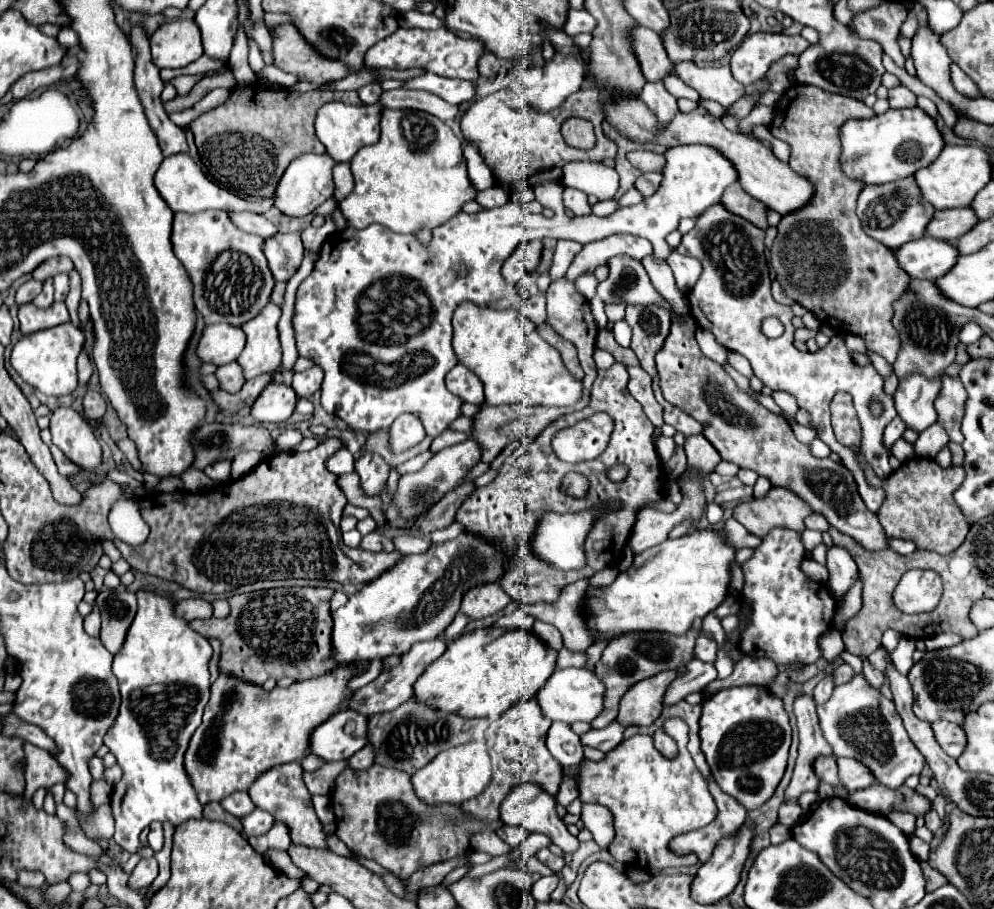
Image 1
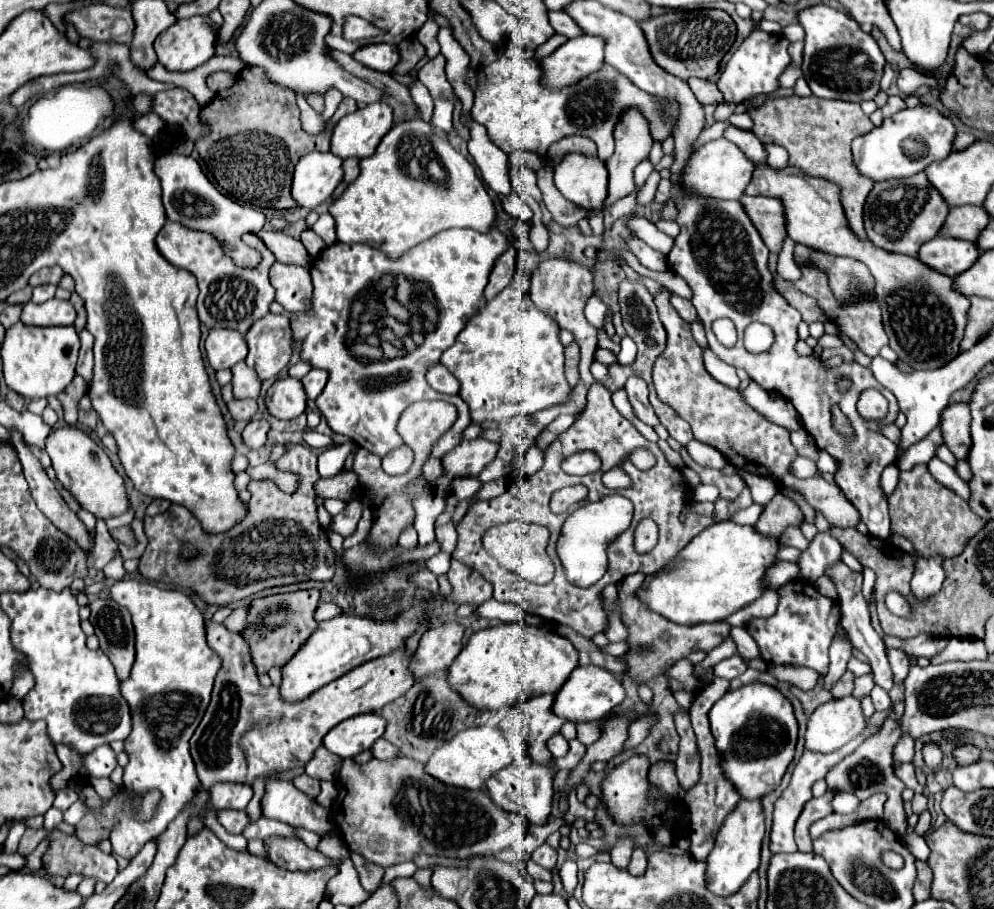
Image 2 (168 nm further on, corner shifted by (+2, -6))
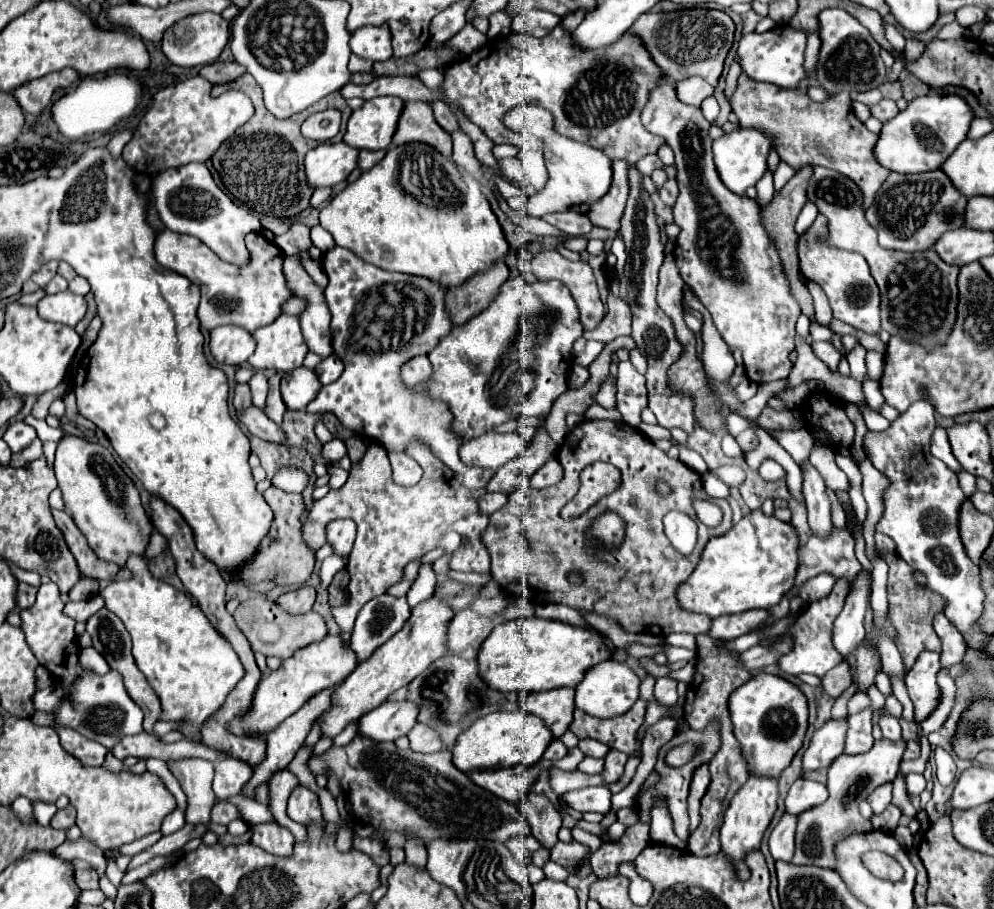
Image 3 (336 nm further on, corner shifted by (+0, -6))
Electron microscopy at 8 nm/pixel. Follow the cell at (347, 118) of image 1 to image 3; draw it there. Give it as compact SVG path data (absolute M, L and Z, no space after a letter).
M380 96L364 102L362 108L352 112L344 142L356 150L386 150L392 142L400 112L402 100L394 96Z

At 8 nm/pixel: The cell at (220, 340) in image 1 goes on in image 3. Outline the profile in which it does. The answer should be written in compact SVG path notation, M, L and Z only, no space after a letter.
M218 326L210 332L210 352L218 364L240 366L252 356L256 342L244 328Z

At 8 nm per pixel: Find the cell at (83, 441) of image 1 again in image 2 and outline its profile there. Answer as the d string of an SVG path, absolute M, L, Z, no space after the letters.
M54 428L46 440L46 452L52 460L52 468L62 486L72 494L72 498L96 518L108 520L124 514L130 508L130 500L124 488L122 476L112 466L108 454L82 430L78 428Z

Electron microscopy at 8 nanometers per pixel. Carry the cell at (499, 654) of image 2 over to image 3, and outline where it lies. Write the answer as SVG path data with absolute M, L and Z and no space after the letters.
M518 618L496 626L478 652L480 678L498 692L544 692L554 688L574 688L584 672L608 660L608 650L600 636L556 620Z

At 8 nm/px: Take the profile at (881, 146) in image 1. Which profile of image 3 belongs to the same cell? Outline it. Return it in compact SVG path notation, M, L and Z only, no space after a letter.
M922 96L908 104L894 120L882 126L874 146L874 158L880 166L898 174L920 174L942 166L954 148L966 138L974 114L958 96Z

